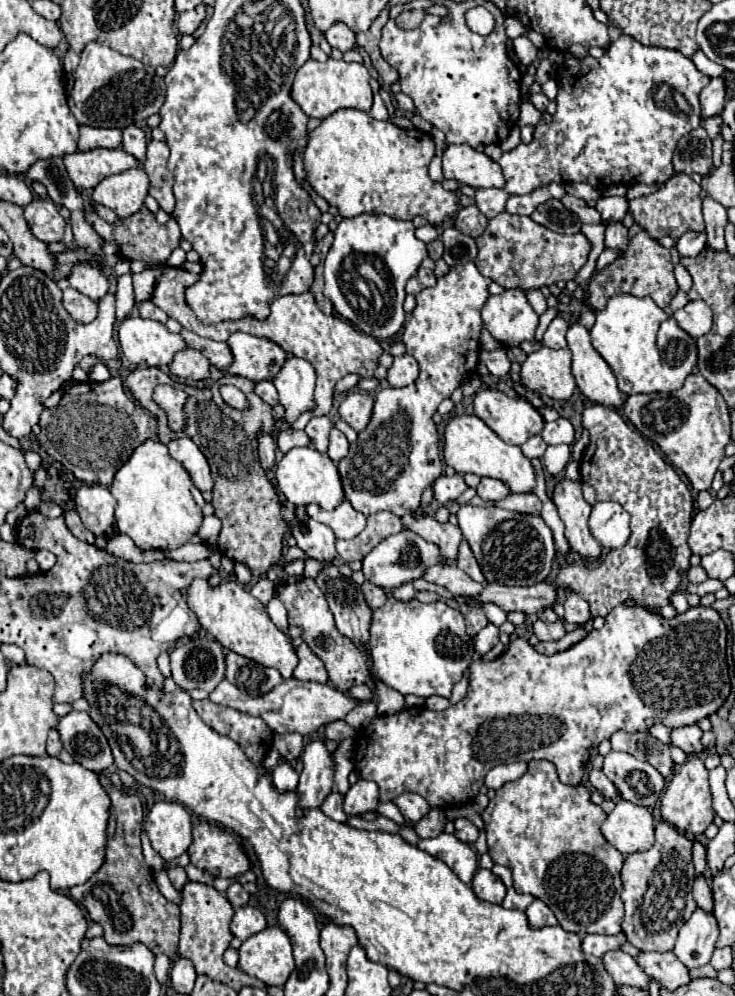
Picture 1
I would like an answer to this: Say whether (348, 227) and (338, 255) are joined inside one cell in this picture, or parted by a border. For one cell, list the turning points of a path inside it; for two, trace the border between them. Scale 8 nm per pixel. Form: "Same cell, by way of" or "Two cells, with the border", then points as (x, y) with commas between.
Same cell, by way of (339, 233)

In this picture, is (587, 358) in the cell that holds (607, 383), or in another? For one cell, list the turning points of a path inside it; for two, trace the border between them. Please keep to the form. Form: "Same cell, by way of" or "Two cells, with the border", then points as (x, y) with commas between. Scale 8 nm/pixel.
Same cell, by way of (598, 371)

